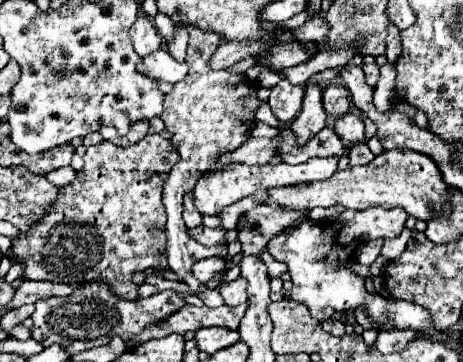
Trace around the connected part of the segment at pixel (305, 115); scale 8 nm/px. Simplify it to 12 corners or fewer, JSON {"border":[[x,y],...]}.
{"border":[[306,84],[302,110],[290,126],[298,144],[324,128],[324,86]]}

